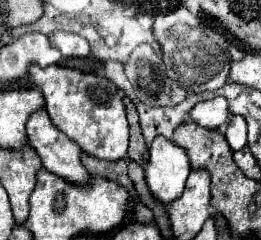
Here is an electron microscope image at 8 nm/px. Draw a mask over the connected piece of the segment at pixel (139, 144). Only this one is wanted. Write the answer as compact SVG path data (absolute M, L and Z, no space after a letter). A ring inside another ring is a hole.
M124 95L124 105L126 105L126 111L128 111L128 123L130 123L130 149L128 149L128 157L132 161L140 163L140 165L146 165L148 163L148 147L146 147L144 137L140 133L136 105L126 95Z

